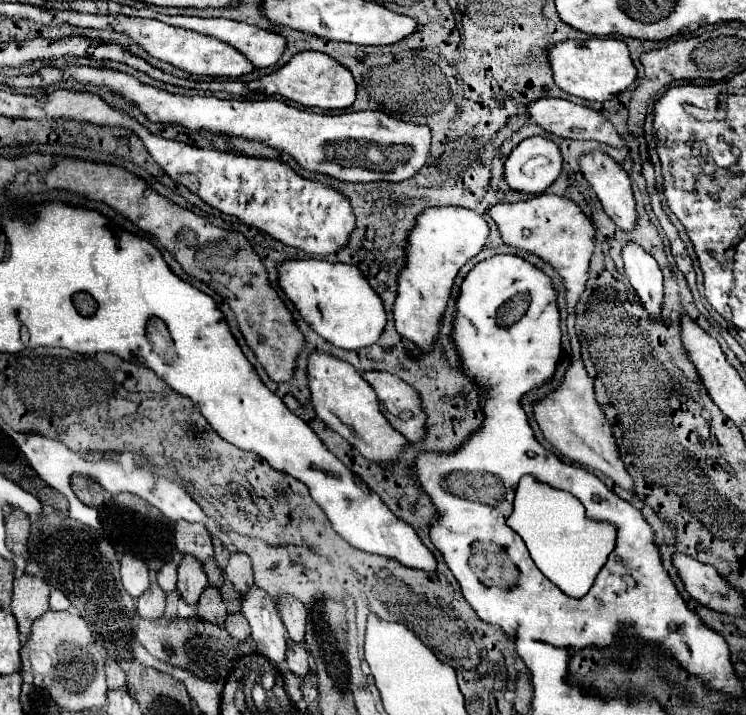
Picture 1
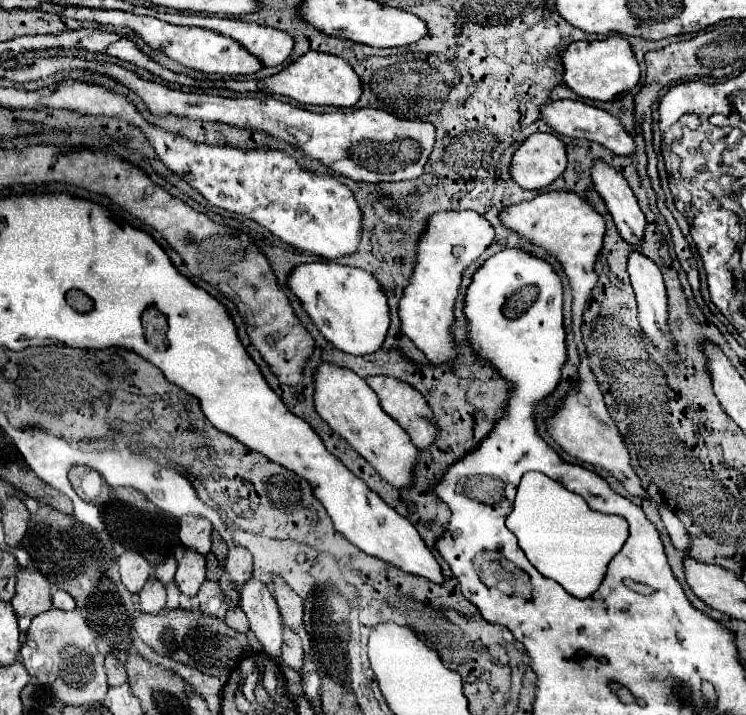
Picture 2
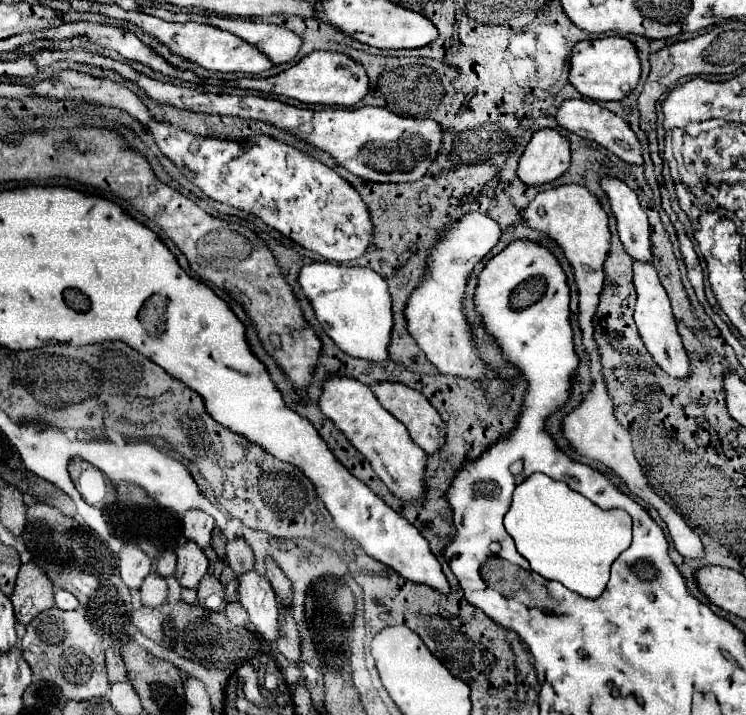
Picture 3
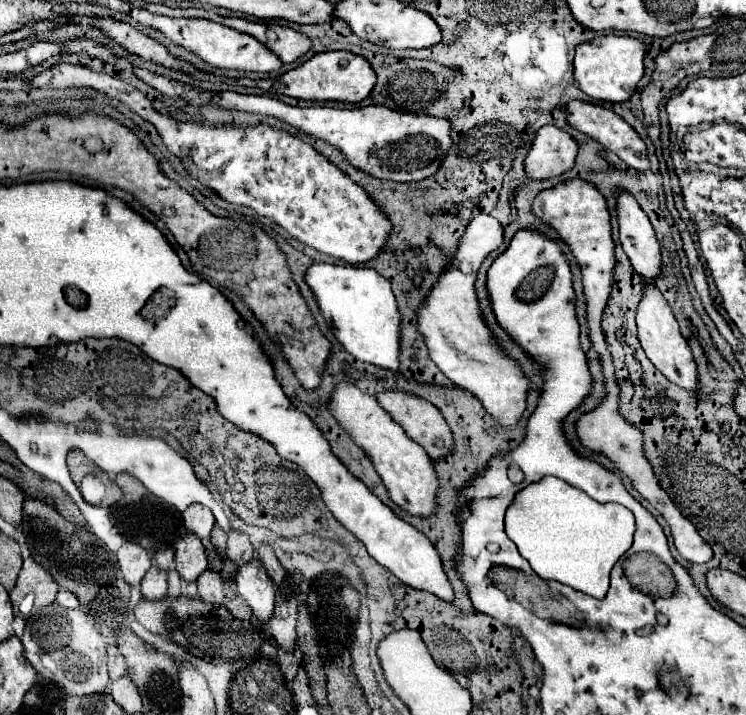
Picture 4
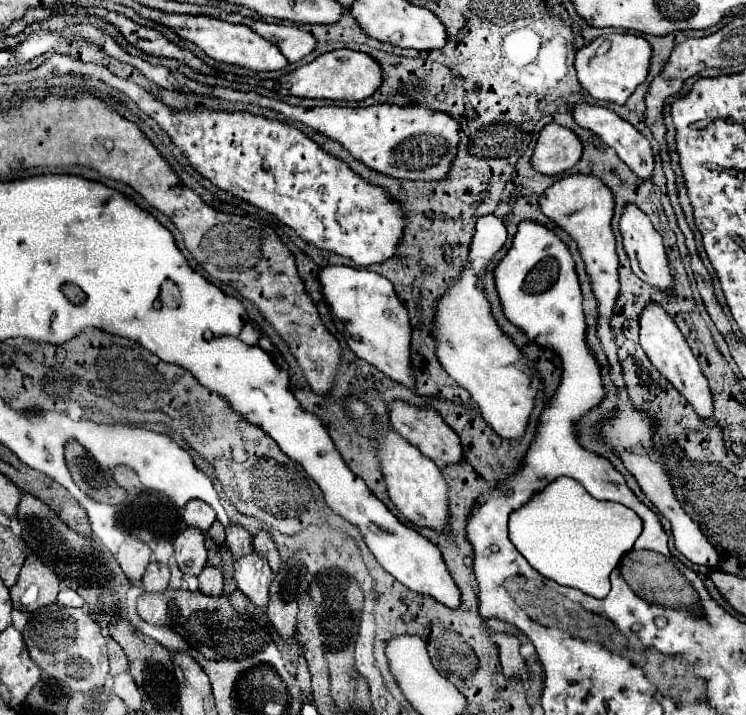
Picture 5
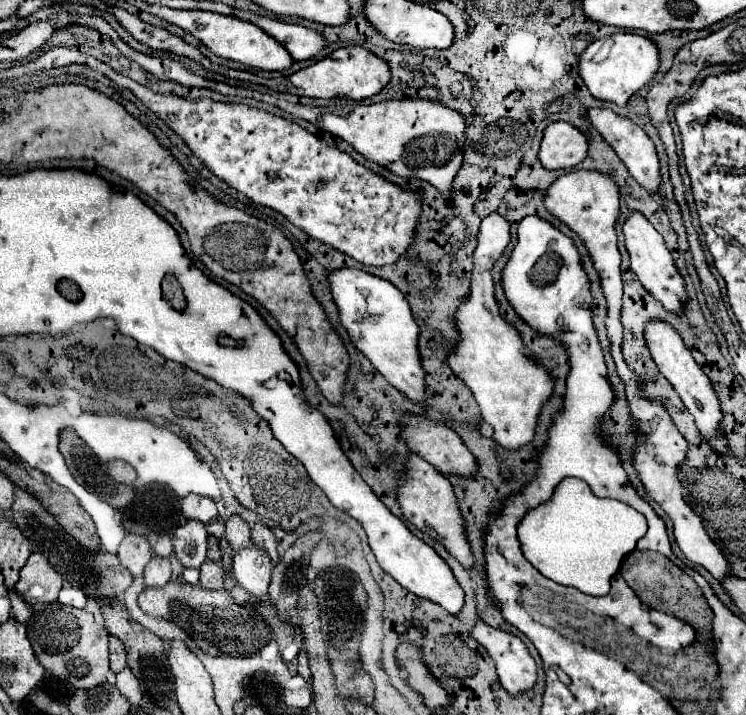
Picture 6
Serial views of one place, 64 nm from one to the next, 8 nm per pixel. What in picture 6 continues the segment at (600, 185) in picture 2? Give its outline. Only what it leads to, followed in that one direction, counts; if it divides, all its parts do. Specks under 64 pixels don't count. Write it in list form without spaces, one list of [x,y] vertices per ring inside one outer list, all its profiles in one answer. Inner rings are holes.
[[[640,212],[630,214],[630,218],[624,224],[624,236],[626,236],[626,248],[630,252],[632,272],[638,276],[638,280],[642,282],[642,286],[650,292],[650,296],[654,300],[658,300],[668,312],[680,316],[684,310],[684,304],[688,300],[686,282],[682,278],[682,274],[678,272],[678,268],[674,266],[672,254],[664,246],[662,236],[656,232],[656,228]]]

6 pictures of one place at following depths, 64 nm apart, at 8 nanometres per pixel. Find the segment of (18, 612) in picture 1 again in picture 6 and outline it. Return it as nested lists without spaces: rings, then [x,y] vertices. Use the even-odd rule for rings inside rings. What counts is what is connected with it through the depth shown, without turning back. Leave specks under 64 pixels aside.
[[[30,554],[26,566],[20,570],[20,580],[16,584],[16,590],[18,590],[18,594],[24,594],[34,584],[38,584],[46,590],[44,596],[38,600],[40,604],[54,602],[62,588],[62,576],[54,570],[54,566],[42,554]]]

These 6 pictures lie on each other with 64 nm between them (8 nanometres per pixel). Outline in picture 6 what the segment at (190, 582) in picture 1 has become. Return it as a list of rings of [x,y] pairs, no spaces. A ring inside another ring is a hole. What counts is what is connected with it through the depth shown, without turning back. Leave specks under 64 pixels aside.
[[[188,520],[174,530],[174,552],[184,568],[200,568],[206,560],[206,526],[200,520]]]

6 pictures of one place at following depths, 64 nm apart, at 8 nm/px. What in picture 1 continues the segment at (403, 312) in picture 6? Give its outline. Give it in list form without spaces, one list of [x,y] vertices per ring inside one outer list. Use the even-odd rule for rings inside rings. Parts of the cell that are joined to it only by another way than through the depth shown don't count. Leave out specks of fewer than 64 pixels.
[[[290,260],[278,272],[286,296],[294,302],[302,318],[330,344],[344,350],[360,350],[372,346],[384,332],[384,302],[356,266],[328,260]]]

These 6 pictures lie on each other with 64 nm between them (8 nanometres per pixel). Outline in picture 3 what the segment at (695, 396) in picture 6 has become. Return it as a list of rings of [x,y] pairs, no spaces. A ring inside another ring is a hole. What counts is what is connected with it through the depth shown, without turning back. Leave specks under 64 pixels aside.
[[[634,262],[634,286],[638,292],[638,302],[634,310],[634,320],[640,332],[640,338],[646,346],[646,350],[652,354],[654,362],[670,376],[674,378],[688,378],[690,376],[690,360],[686,354],[686,348],[682,344],[682,338],[676,330],[676,320],[670,308],[670,300],[658,280],[658,272],[650,264],[636,264]]]

